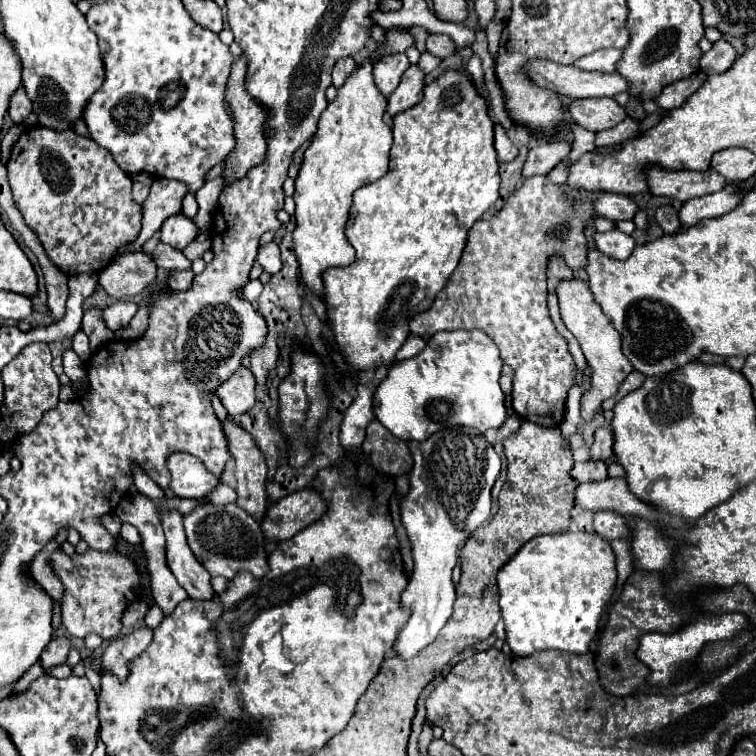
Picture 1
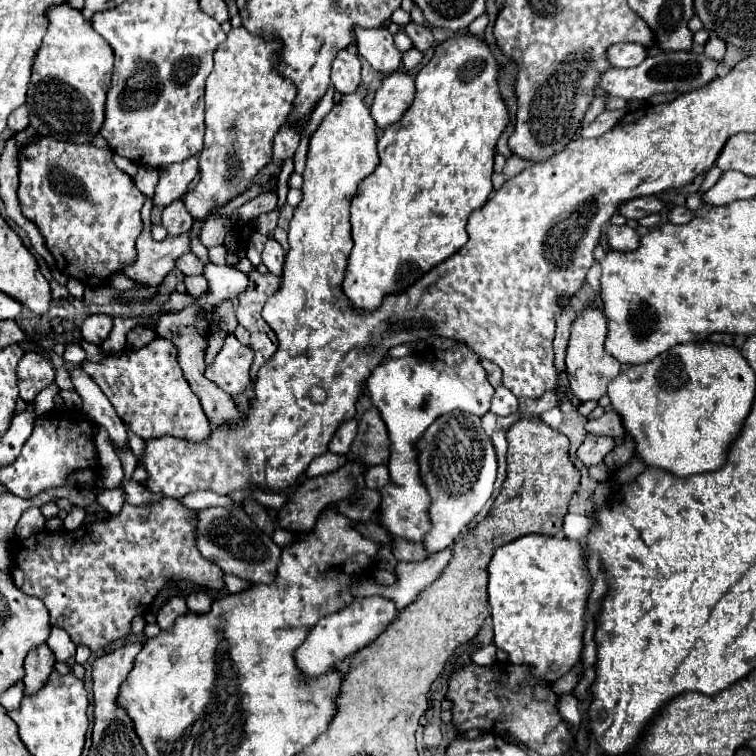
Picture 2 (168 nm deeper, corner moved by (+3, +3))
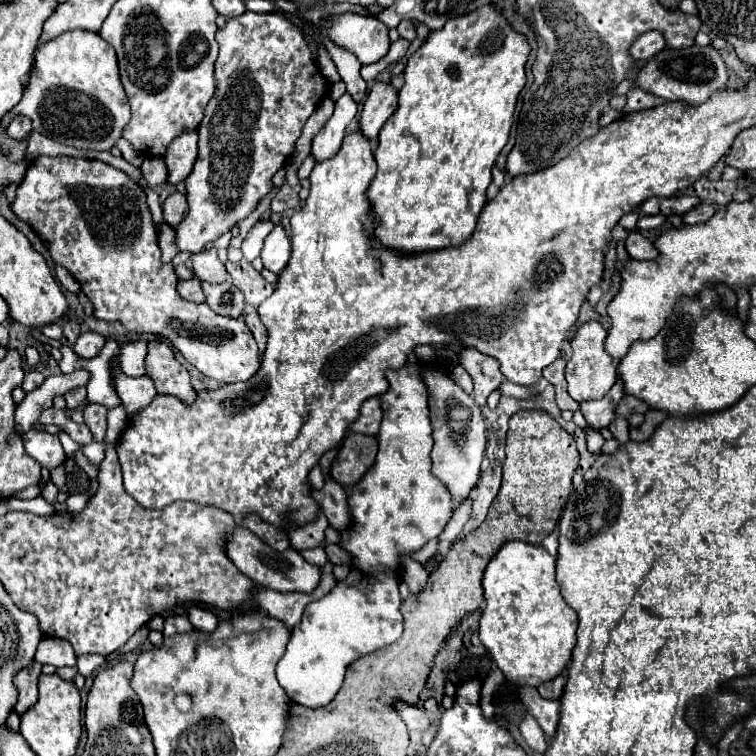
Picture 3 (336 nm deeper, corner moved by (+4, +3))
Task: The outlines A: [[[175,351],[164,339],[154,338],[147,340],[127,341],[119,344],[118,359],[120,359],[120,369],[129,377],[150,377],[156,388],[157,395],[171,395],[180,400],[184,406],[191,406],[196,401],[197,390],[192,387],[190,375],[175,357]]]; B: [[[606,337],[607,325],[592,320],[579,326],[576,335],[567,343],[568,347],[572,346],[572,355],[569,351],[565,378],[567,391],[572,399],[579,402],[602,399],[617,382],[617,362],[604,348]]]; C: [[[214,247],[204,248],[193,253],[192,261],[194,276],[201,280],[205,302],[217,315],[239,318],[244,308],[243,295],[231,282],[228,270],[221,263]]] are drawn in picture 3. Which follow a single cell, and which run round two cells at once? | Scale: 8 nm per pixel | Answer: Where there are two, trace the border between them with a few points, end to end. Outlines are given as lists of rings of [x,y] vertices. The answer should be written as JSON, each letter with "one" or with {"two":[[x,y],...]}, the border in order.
{"A":{"two":[[147,342],[144,358],[145,373]]},"B":"one","C":{"two":[[201,281],[215,282],[229,281]]}}

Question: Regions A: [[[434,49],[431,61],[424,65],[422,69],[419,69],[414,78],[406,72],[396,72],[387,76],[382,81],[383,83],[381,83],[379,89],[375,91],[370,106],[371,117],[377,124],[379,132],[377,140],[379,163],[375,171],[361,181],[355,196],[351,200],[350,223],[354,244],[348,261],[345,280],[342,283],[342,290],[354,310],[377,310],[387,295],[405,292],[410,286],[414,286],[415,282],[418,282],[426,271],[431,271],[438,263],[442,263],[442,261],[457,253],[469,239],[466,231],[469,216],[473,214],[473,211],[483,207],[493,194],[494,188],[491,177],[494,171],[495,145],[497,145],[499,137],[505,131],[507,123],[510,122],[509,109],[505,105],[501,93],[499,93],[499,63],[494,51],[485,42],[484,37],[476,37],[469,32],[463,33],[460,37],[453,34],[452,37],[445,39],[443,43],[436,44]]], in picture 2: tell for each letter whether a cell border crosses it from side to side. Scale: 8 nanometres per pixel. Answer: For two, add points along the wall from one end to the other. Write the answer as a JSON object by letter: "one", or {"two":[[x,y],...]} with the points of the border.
{"A":{"two":[[414,78],[415,91],[412,101],[396,121],[389,124],[379,133]]}}

